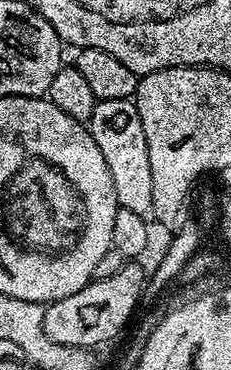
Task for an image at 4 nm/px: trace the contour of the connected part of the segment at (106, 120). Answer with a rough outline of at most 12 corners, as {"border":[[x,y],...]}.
{"border":[[129,98],[95,101],[88,123],[119,206],[147,220],[152,168]]}

